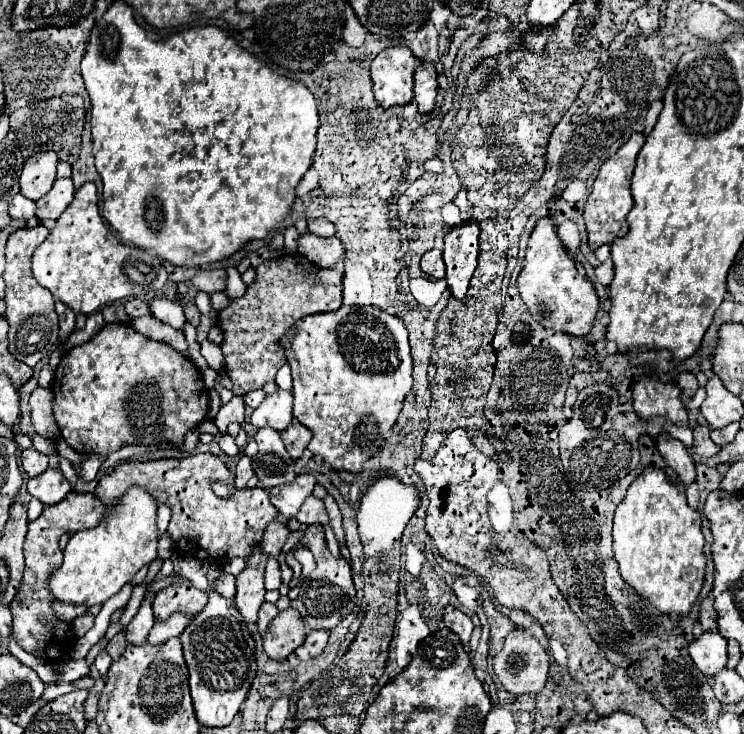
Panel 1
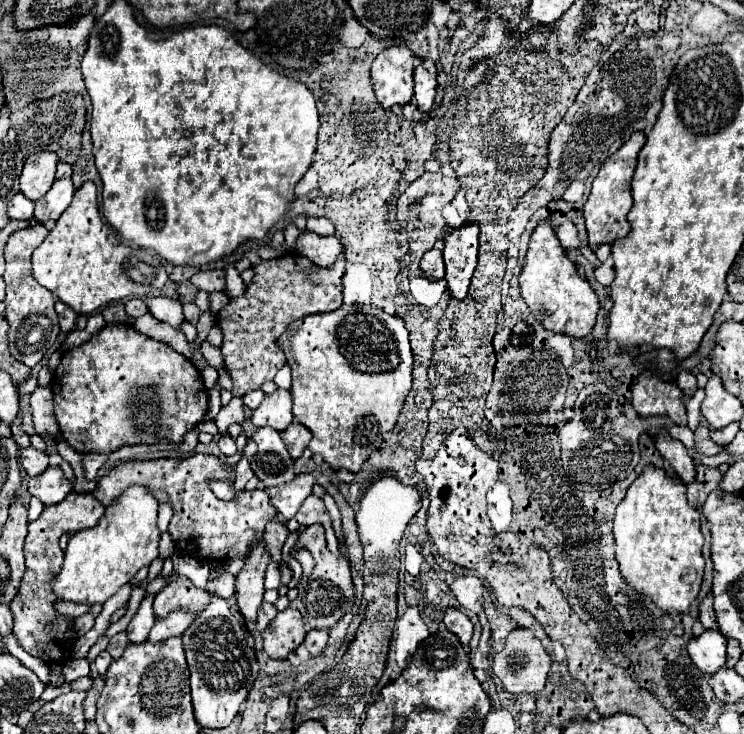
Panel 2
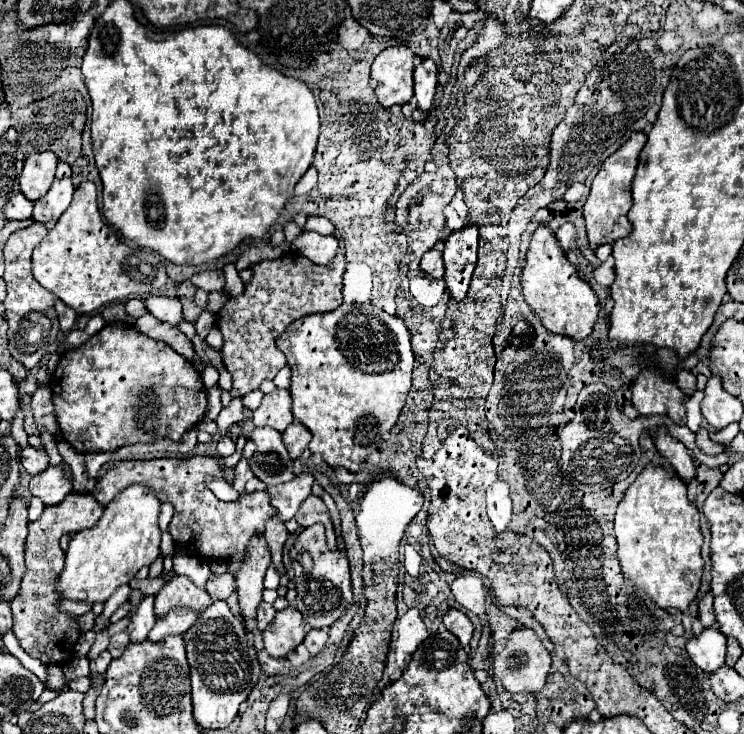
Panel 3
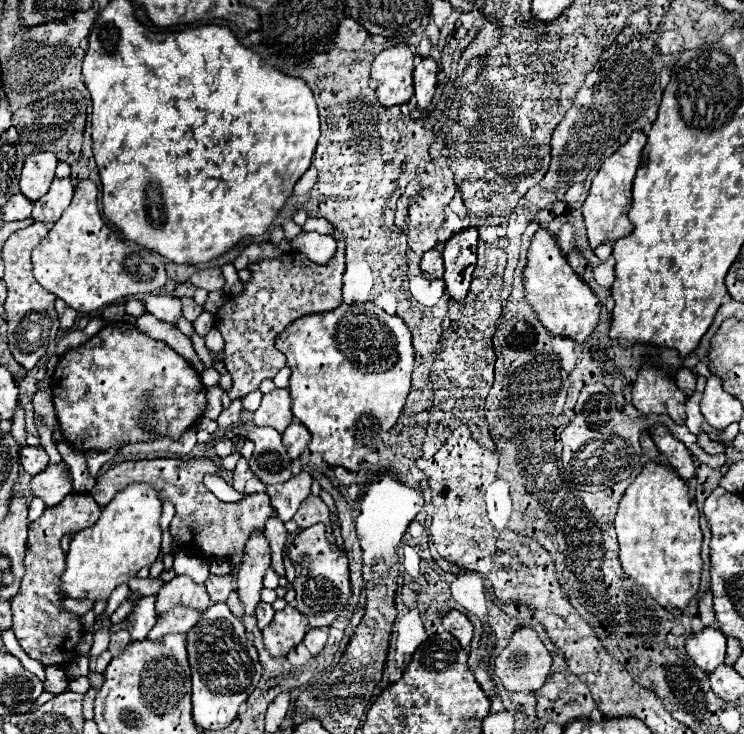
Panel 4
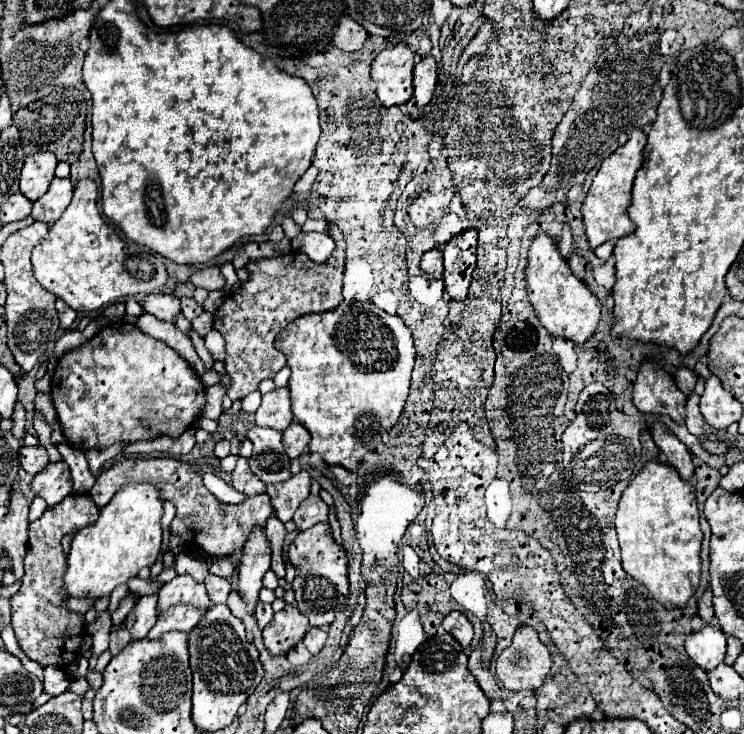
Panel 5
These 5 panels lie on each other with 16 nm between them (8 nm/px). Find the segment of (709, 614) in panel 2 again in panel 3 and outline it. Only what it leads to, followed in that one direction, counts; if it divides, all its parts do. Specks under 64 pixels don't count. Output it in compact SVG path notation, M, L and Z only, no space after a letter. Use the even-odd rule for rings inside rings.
M706 592L706 596L700 600L700 620L704 624L704 628L712 628L716 626L716 616L714 616L714 608L712 608L712 592Z

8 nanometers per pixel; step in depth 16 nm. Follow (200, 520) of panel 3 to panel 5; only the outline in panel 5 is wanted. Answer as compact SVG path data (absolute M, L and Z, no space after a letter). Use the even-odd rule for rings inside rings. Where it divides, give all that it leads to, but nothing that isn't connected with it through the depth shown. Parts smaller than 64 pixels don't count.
M152 458L152 460L120 460L108 470L100 472L96 478L96 484L90 490L90 498L98 508L104 508L116 490L126 484L128 480L138 482L152 482L160 488L162 500L170 500L176 504L178 512L172 520L172 534L180 536L188 550L204 556L228 556L228 554L242 554L244 542L254 526L264 526L270 514L274 512L268 500L268 494L258 494L246 498L246 502L234 506L234 504L220 504L212 492L202 484L202 472L216 472L216 466L212 466L208 460L200 462L182 462L174 458Z

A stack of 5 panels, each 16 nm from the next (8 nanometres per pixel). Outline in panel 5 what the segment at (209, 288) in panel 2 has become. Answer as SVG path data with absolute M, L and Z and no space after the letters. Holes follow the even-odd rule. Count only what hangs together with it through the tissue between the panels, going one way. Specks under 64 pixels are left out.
M218 266L202 268L202 270L194 272L194 274L190 276L190 282L192 282L194 286L206 288L206 290L224 290L224 286L226 286L226 278L222 276L222 272L220 272Z

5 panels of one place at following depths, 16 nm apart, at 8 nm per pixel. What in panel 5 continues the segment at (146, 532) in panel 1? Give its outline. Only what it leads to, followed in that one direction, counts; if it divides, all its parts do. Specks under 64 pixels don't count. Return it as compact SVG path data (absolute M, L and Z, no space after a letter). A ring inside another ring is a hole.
M130 482L116 496L100 510L100 516L94 524L80 530L72 540L72 550L68 554L68 570L64 574L64 588L70 596L92 596L92 598L104 598L110 596L110 592L118 584L126 584L128 578L136 576L140 568L152 566L160 554L162 544L162 526L160 518L164 514L164 500L160 498L160 490L148 482Z

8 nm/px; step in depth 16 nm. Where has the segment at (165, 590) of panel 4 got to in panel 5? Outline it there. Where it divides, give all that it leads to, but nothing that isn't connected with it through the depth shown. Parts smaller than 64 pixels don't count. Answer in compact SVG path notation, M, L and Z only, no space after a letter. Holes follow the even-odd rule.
M176 576L172 582L168 582L160 588L158 610L164 612L176 604L190 604L196 608L212 606L204 584L196 582L192 576Z

